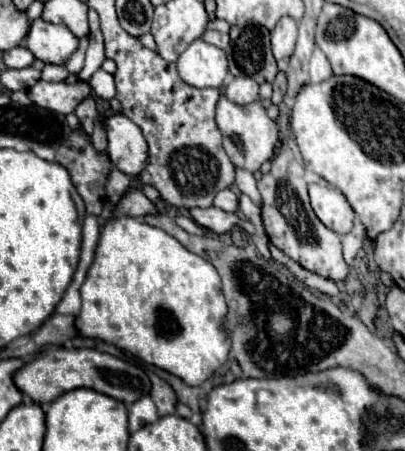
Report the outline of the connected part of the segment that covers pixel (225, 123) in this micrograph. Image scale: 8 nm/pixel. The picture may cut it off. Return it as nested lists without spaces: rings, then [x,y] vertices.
[[[221,96],[217,102],[217,126],[223,136],[223,148],[229,160],[237,168],[247,172],[257,172],[263,162],[275,156],[275,150],[279,144],[279,130],[277,130],[277,124],[267,116],[259,100],[247,106],[239,106],[229,102],[225,96]]]

